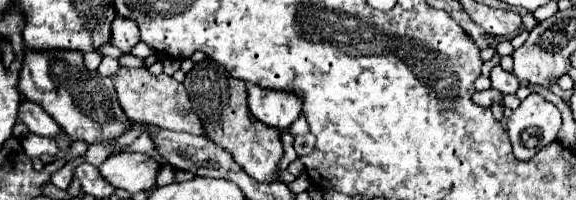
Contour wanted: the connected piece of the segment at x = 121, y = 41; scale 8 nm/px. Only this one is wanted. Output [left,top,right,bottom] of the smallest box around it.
[110,18,140,52]

